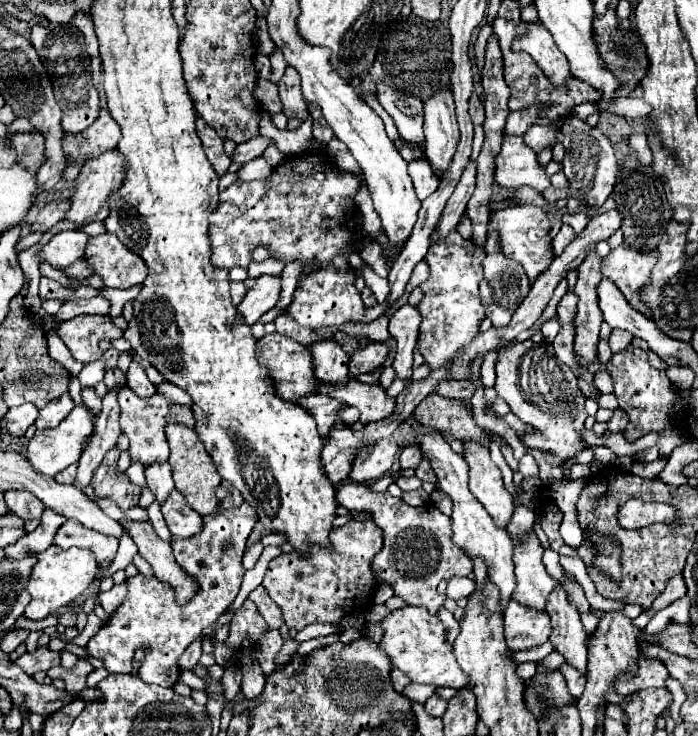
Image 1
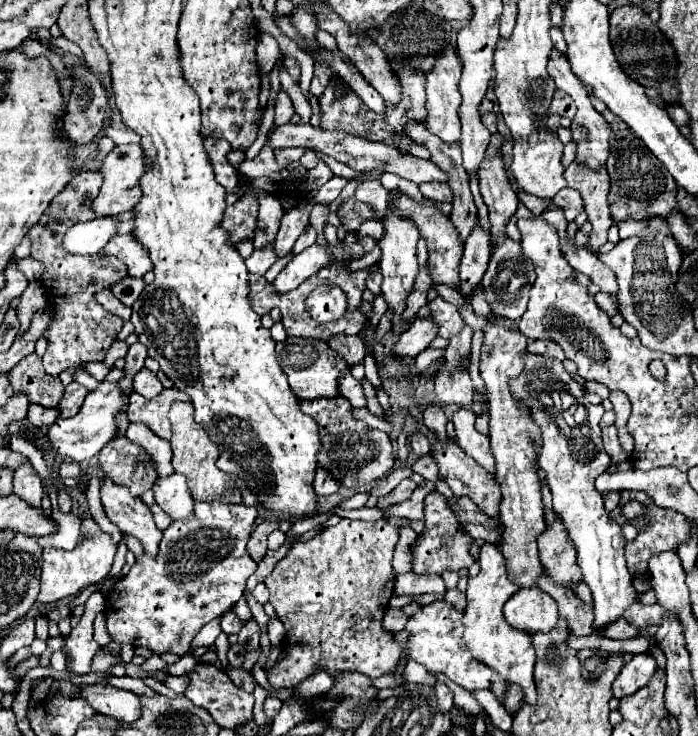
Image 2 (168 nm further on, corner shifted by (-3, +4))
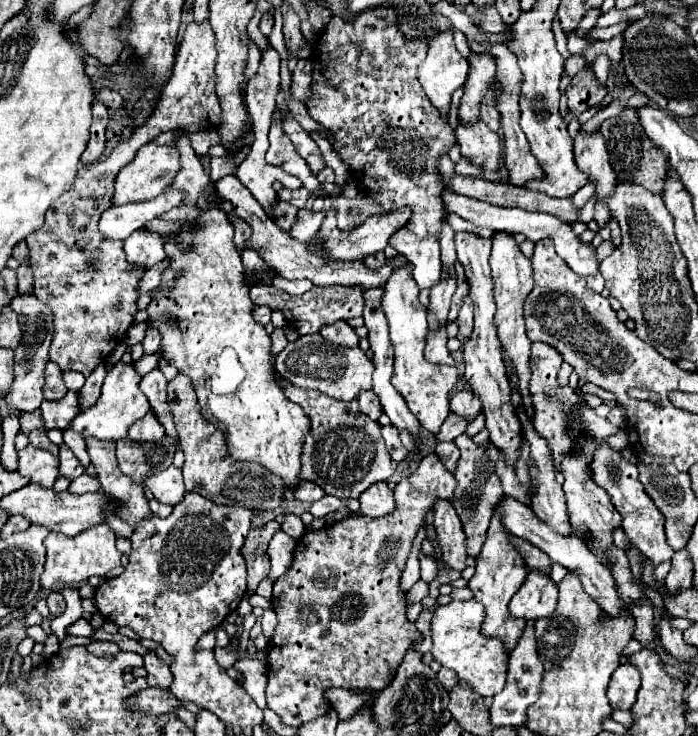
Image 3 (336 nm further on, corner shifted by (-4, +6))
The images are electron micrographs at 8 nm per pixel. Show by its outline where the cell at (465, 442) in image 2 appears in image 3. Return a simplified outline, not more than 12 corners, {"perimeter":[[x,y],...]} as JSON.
{"perimeter":[[471,389],[451,397],[451,411],[473,419],[481,399]]}

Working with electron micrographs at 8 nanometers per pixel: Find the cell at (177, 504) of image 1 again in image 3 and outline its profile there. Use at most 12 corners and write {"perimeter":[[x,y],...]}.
{"perimeter":[[177,467],[143,483],[157,501],[175,505],[185,495]]}

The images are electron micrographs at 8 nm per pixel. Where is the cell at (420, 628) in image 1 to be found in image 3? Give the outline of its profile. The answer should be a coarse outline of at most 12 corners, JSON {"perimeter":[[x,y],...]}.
{"perimeter":[[475,599],[437,607],[431,653],[483,697],[505,687],[509,653],[481,635]]}

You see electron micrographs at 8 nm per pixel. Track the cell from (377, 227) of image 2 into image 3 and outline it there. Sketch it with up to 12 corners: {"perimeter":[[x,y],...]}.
{"perimeter":[[399,229],[389,245],[413,261],[419,287],[441,275],[437,235],[419,239]]}

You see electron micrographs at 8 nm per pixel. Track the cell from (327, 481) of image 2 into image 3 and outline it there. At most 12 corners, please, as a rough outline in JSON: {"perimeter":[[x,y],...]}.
{"perimeter":[[299,483],[293,491],[297,501],[319,501],[325,491],[319,485]]}

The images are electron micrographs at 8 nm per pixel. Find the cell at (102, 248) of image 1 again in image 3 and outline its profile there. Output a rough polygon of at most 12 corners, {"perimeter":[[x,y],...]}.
{"perimeter":[[139,229],[125,239],[131,265],[151,269],[165,255],[159,233]]}

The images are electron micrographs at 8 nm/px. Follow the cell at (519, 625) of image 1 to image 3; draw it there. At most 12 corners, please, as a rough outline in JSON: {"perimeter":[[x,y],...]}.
{"perimeter":[[529,571],[509,611],[521,619],[549,617],[557,585]]}

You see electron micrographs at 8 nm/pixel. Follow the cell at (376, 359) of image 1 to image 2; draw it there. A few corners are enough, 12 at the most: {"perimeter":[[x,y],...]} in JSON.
{"perimeter":[[416,319],[392,345],[398,357],[416,357],[436,337],[432,319]]}

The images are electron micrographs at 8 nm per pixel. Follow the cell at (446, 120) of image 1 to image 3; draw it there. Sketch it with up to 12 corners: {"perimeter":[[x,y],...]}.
{"perimeter":[[439,33],[419,65],[431,103],[449,115],[469,65],[453,33]]}

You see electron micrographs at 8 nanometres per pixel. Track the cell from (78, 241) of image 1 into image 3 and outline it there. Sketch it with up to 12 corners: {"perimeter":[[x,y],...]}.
{"perimeter":[[169,189],[151,201],[111,207],[99,229],[123,241],[151,219],[179,207],[185,191]]}

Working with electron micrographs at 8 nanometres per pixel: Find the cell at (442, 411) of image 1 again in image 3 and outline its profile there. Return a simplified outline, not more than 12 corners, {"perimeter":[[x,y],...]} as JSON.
{"perimeter":[[463,299],[459,311],[459,339],[469,339],[473,331],[473,301]]}

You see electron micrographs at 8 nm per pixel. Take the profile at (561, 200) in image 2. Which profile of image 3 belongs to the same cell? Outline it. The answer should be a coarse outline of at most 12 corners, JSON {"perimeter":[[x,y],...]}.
{"perimeter":[[587,183],[571,199],[583,207],[595,193],[595,183]]}

